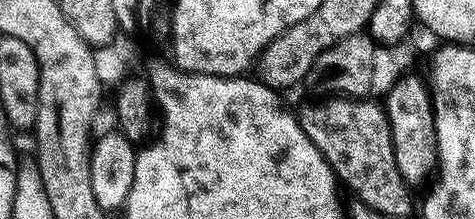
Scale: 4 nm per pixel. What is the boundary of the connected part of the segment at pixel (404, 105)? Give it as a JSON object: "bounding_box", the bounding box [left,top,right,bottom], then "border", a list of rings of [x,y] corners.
{"bounding_box":[382,76,438,188],"border":[[[400,76],[382,105],[388,115],[392,143],[394,144],[394,160],[398,164],[398,172],[408,181],[408,185],[416,188],[419,182],[433,177],[438,166],[436,157],[436,121],[432,115],[432,95],[418,78]]]}

